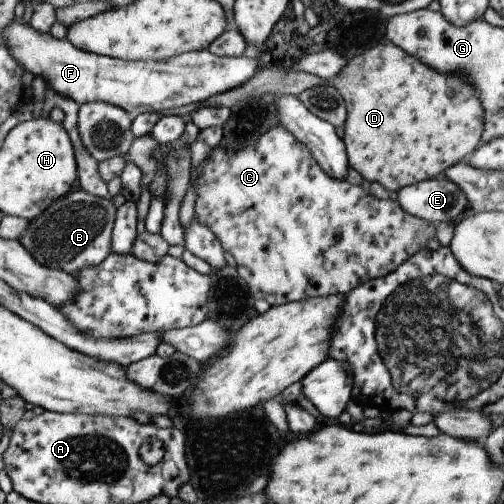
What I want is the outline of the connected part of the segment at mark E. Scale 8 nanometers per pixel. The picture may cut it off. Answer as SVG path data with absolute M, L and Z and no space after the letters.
M445 176L400 188L396 201L407 214L432 224L458 220L469 206L463 191Z

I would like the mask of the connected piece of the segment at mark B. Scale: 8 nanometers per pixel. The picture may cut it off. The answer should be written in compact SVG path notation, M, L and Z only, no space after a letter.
M73 187L43 212L28 221L19 242L37 263L76 276L82 268L99 264L109 253L116 208L110 199L99 198Z

